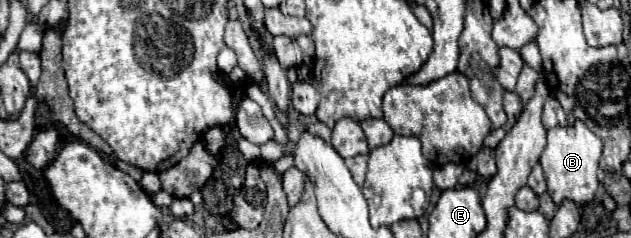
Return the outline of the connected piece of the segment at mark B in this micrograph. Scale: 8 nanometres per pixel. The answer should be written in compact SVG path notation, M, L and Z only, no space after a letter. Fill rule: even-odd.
M580 120L574 126L548 130L548 144L540 156L544 176L548 182L548 194L558 206L562 200L572 200L578 206L590 202L598 188L598 160L602 154L602 140Z

